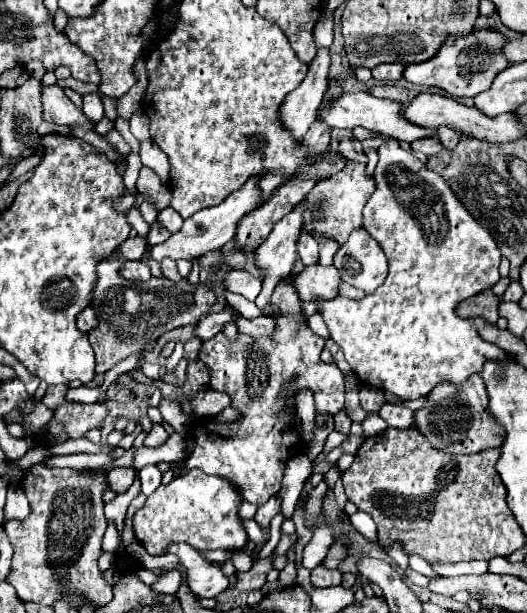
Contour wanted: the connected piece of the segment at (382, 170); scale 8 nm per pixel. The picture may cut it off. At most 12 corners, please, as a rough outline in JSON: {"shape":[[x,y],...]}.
{"shape":[[379,148],[363,228],[389,276],[319,310],[401,400],[507,354],[457,316],[501,252],[447,182]]}

